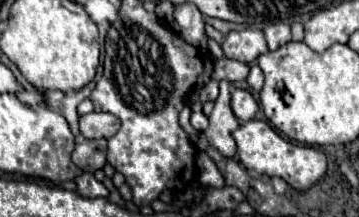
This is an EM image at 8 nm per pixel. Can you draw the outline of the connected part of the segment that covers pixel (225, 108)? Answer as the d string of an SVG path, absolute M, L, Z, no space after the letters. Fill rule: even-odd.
M221 80L219 88L221 92L209 116L209 128L203 134L207 136L209 144L223 156L235 156L235 142L231 138L231 132L239 126L239 122L231 110L231 84L227 80Z

